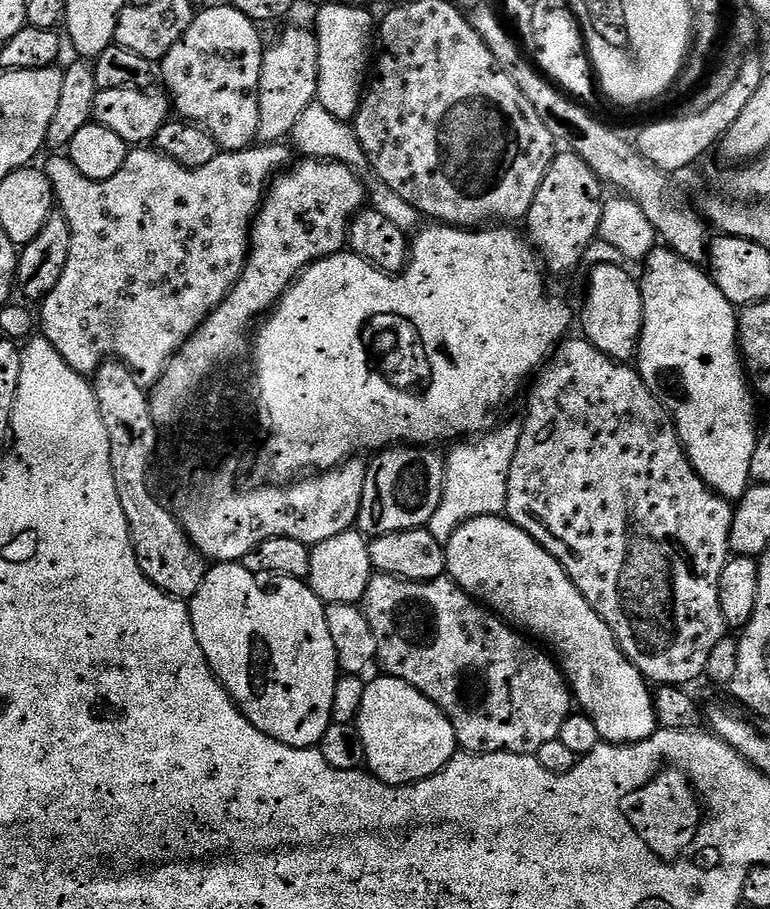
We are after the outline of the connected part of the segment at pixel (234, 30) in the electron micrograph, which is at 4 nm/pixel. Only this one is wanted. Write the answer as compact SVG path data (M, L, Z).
M226 2L213 8L197 11L190 24L190 30L170 46L170 54L159 61L158 72L163 87L170 97L171 107L177 117L199 124L216 139L217 145L226 152L242 152L257 143L258 134L258 82L262 70L262 58L266 40L260 37L261 25L246 18L242 10L234 10Z

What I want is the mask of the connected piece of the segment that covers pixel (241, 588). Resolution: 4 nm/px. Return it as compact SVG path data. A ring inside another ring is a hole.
M233 562L231 564L213 563L209 567L206 578L202 586L198 586L198 594L194 594L188 604L188 613L194 626L194 634L198 638L198 646L202 646L202 654L206 654L206 662L212 667L212 673L219 678L228 695L236 707L240 709L241 714L249 720L255 728L262 730L270 738L282 742L291 748L314 748L317 747L326 734L326 730L333 724L332 707L334 706L334 686L338 679L338 669L336 666L336 651L334 650L334 641L330 639L330 630L326 626L326 605L324 601L314 594L314 590L303 580L286 578L285 576L273 576L268 579L250 574L243 563Z

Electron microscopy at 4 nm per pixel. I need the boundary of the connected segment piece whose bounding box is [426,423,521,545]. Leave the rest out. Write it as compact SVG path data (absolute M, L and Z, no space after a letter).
M502 424L467 442L457 443L453 447L456 449L447 453L442 502L438 502L438 510L434 510L434 518L430 518L426 526L440 544L447 544L454 530L458 530L466 522L483 516L499 516L505 511L510 466L518 450L521 425Z

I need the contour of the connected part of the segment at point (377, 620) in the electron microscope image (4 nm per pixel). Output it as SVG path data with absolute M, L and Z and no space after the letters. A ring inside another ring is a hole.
M376 572L370 578L370 586L366 586L366 594L362 601L362 607L366 618L370 622L370 630L374 630L374 638L378 642L376 659L379 667L384 667L381 669L387 675L398 678L410 686L414 686L423 696L430 698L430 702L438 705L447 714L450 726L454 726L456 743L463 751L475 753L513 752L514 754L530 756L538 750L542 750L542 746L546 746L546 742L559 740L562 722L566 722L566 718L573 715L574 712L572 689L568 687L564 674L560 670L559 663L543 647L537 646L531 639L525 638L517 629L509 626L499 616L473 600L453 580L450 578L441 578L438 580L404 580L401 576L391 576L385 572Z

